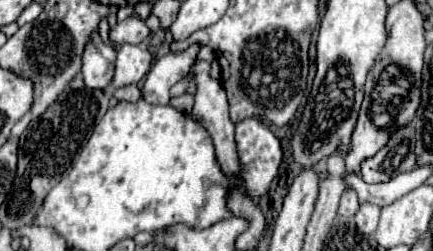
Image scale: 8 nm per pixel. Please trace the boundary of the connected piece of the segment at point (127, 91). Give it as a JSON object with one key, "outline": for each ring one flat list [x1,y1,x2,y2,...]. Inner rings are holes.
{"outline":[[131,84,115,91,115,97,119,101,135,102,141,98,141,91,137,85]]}

